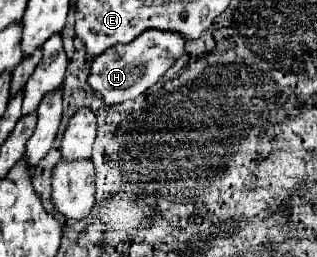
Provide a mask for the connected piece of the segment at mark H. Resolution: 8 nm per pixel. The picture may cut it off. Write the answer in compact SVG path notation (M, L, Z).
M145 30L129 44L117 44L105 50L101 58L93 60L89 84L95 92L99 92L105 104L119 104L131 98L137 98L153 84L161 80L161 76L173 66L177 58L185 52L185 36L169 30Z

